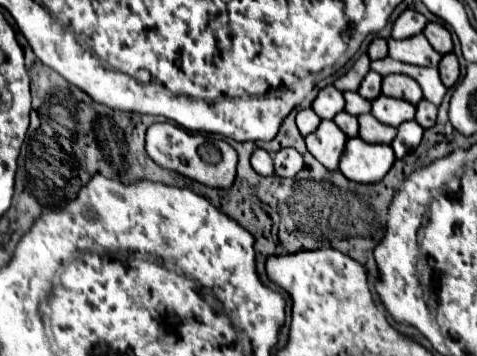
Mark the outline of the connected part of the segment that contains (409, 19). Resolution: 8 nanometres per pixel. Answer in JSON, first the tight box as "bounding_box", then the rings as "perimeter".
{"bounding_box":[392,8,428,40],"perimeter":[[[408,8],[408,10],[404,10],[404,12],[398,16],[398,20],[394,22],[392,38],[394,38],[394,40],[404,40],[404,38],[410,38],[410,36],[414,36],[414,34],[420,34],[420,32],[424,30],[426,22],[428,22],[428,20],[426,20],[420,12]]]}

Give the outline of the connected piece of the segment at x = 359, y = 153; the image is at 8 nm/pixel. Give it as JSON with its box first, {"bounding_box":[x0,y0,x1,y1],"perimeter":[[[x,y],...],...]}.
{"bounding_box":[340,136,396,184],"perimeter":[[[356,136],[356,138],[348,138],[346,142],[346,148],[340,160],[340,172],[352,182],[372,184],[386,176],[394,160],[396,156],[390,146],[366,144]]]}

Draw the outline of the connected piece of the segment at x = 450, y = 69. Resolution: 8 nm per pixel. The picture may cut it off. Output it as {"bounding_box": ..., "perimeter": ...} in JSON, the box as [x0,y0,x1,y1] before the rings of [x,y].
{"bounding_box":[440,52,458,88],"perimeter":[[[454,52],[442,56],[442,60],[440,60],[440,78],[442,78],[446,88],[450,88],[458,80],[458,58],[454,56]]]}

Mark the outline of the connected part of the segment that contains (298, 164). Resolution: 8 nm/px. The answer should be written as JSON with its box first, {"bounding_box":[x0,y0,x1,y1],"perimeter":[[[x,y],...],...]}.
{"bounding_box":[274,148,304,178],"perimeter":[[[282,148],[274,156],[274,170],[280,178],[294,178],[304,168],[302,156],[294,148]]]}

